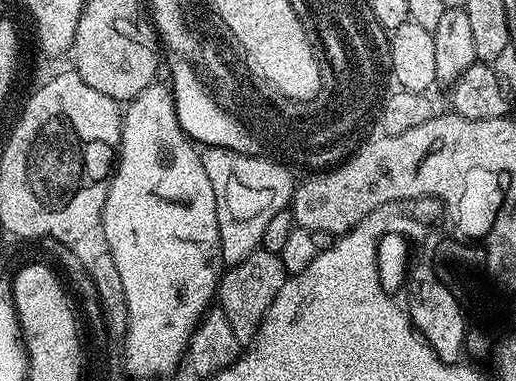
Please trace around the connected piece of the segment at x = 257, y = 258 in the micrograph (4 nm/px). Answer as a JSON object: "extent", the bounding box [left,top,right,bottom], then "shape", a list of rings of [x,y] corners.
{"extent":[217,247,288,346],"shape":[[[262,247],[254,249],[245,259],[241,259],[241,263],[230,266],[220,276],[217,305],[225,311],[225,319],[229,319],[229,324],[233,326],[233,335],[237,335],[240,346],[250,345],[255,338],[269,303],[273,303],[277,291],[281,291],[288,276],[287,268],[281,263],[279,255],[265,251]]]}

